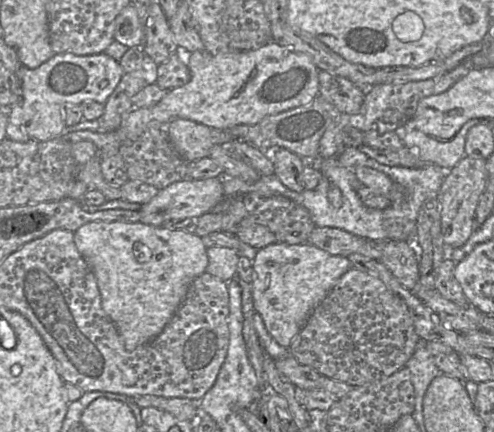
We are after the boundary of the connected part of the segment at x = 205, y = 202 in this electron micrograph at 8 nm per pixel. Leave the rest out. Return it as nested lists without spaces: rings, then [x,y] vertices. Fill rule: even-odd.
[[[221,178],[184,179],[168,185],[153,197],[148,203],[142,204],[140,222],[160,227],[171,225],[186,218],[198,217],[210,212],[224,198]]]

